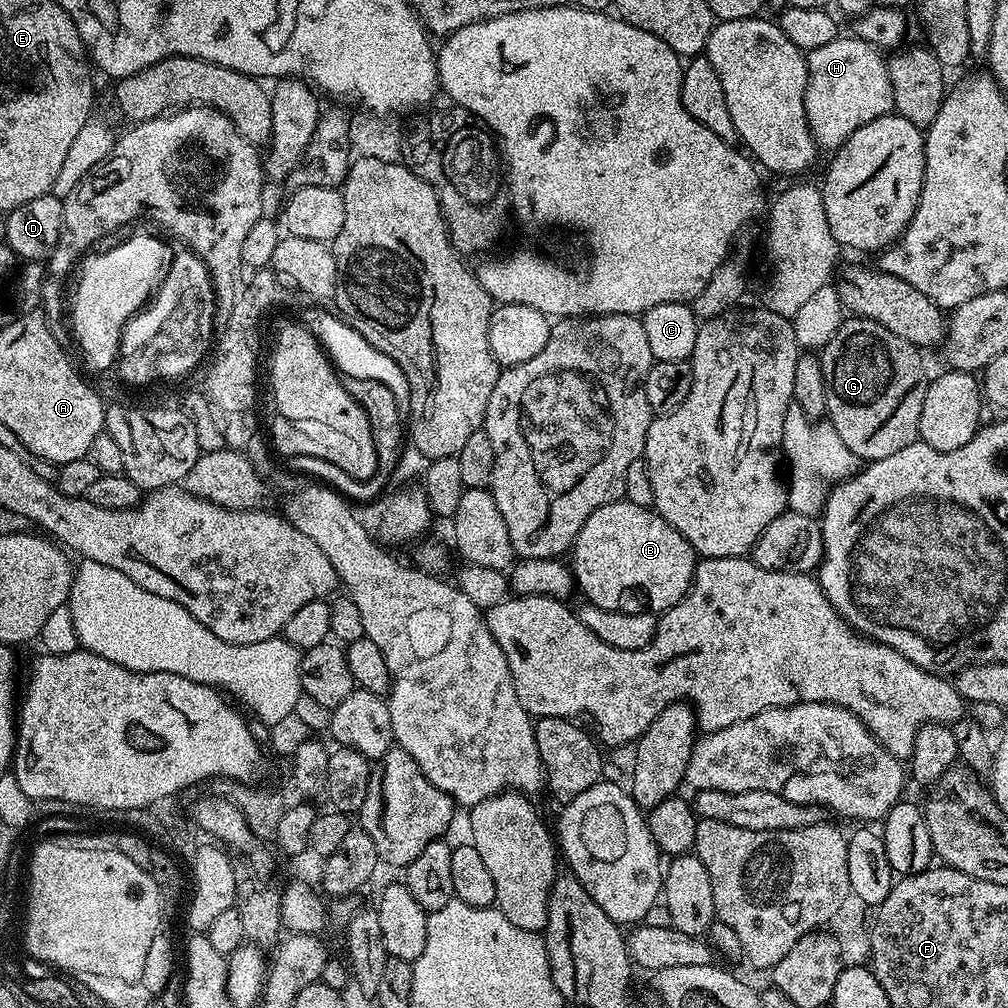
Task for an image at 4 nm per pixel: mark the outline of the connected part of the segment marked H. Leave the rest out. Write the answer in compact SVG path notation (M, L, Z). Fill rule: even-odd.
M841 34L834 42L807 53L806 59L808 85L804 105L808 129L816 139L817 149L838 149L854 130L893 111L890 74L881 49L873 48L855 34Z

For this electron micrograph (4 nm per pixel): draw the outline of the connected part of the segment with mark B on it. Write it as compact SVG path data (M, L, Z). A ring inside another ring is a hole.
M627 498L616 500L602 506L586 518L582 530L576 535L576 543L570 549L570 567L574 573L575 583L584 591L583 599L602 611L635 612L636 596L643 607L655 614L663 614L673 608L683 596L688 595L692 587L692 576L696 572L698 553L692 549L690 542L670 526L652 508L634 506Z

